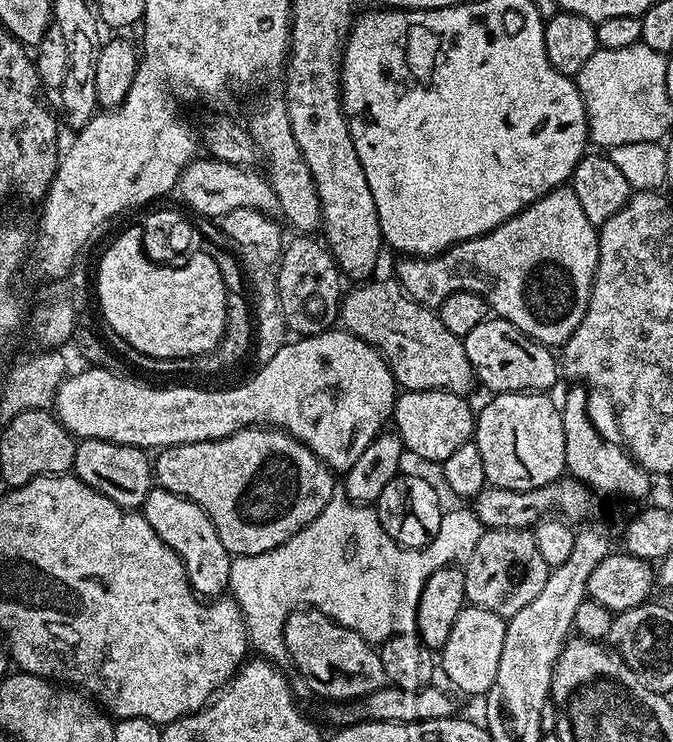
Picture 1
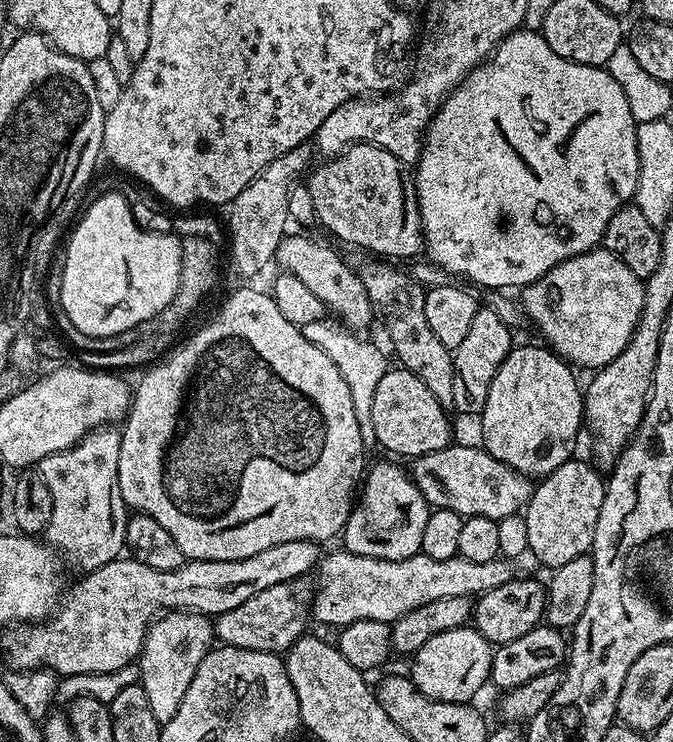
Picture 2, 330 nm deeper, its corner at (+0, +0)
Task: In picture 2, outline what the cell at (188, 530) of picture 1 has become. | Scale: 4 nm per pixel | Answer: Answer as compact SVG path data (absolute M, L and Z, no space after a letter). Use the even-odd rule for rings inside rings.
M169 611L148 625L144 648L140 651L138 663L141 670L139 684L146 690L150 711L158 718L160 725L170 722L182 706L182 697L190 690L198 666L214 647L214 624L209 617L197 612Z

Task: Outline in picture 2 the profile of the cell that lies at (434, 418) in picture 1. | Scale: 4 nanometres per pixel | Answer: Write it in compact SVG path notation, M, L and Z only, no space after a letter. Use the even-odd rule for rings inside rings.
M393 367L382 378L382 382L378 382L378 390L374 393L372 417L376 443L381 449L384 447L396 456L415 458L447 448L454 440L448 416L449 413L438 402L438 398L430 394L430 389L404 368Z

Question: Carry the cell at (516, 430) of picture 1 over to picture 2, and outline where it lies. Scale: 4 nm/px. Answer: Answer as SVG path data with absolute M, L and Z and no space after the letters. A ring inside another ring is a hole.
M513 347L506 362L498 366L486 406L478 416L484 451L529 478L548 476L573 459L576 435L585 423L584 397L581 385L576 385L575 371L551 348L539 347Z

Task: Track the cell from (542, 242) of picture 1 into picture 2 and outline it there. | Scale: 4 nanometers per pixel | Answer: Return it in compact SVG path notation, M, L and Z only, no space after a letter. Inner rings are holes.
M601 246L554 266L554 270L526 285L518 299L530 324L544 335L543 343L561 360L572 366L581 364L584 368L599 370L614 362L614 358L618 358L618 354L622 354L622 350L626 350L632 341L644 305L644 281L632 273L622 258Z

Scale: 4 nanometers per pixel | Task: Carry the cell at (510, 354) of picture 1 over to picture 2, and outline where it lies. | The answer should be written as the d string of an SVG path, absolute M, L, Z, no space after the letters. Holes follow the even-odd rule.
M477 307L474 322L466 334L466 339L454 349L452 354L452 361L454 362L454 409L457 413L461 412L464 416L473 415L472 417L475 417L483 412L486 398L490 394L490 382L494 382L494 374L498 374L498 366L502 366L502 362L506 362L506 358L514 347L512 336L514 336L513 329L508 328L506 322L502 322L502 318L498 318L498 314L494 314L492 308Z

